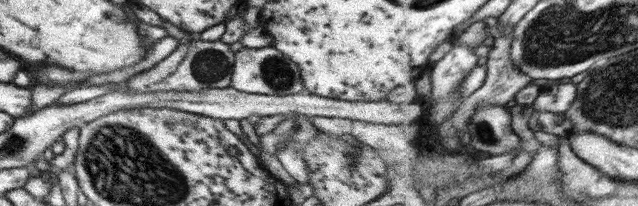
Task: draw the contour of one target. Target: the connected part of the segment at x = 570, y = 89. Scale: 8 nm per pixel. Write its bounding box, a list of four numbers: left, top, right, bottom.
[533,81,578,114]

